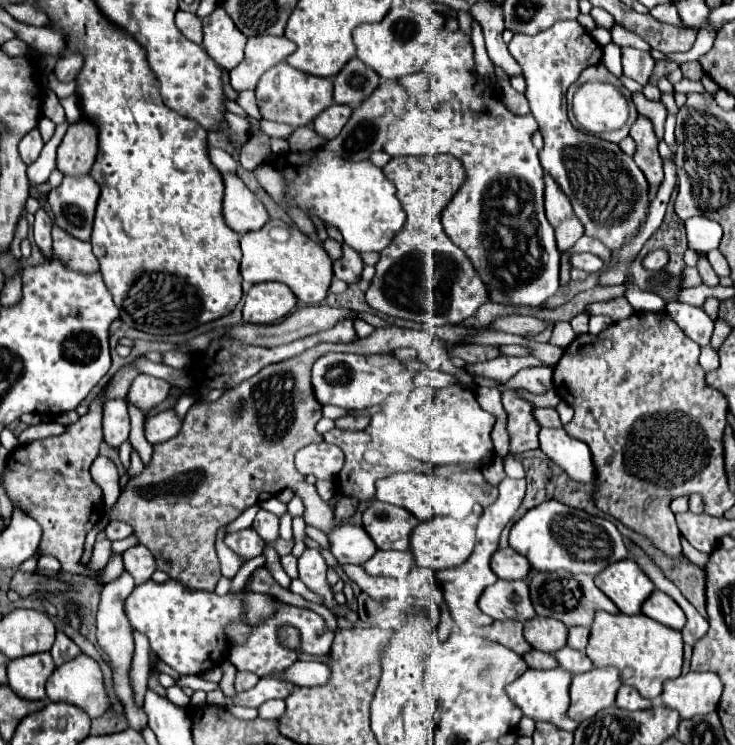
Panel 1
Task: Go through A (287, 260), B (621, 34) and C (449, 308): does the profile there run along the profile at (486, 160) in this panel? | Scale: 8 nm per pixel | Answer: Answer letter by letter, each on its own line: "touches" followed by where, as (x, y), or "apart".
A: apart
B: apart
C: touches (444, 208)

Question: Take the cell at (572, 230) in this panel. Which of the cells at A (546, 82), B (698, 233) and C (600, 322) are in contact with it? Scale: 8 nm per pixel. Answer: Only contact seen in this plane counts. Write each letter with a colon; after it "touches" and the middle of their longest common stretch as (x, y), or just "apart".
A: touches (568, 200)
B: apart
C: apart

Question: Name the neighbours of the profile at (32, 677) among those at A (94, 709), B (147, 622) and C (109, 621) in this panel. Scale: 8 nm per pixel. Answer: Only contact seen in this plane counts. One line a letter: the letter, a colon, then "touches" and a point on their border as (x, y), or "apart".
A: touches (46, 682)
B: apart
C: apart

